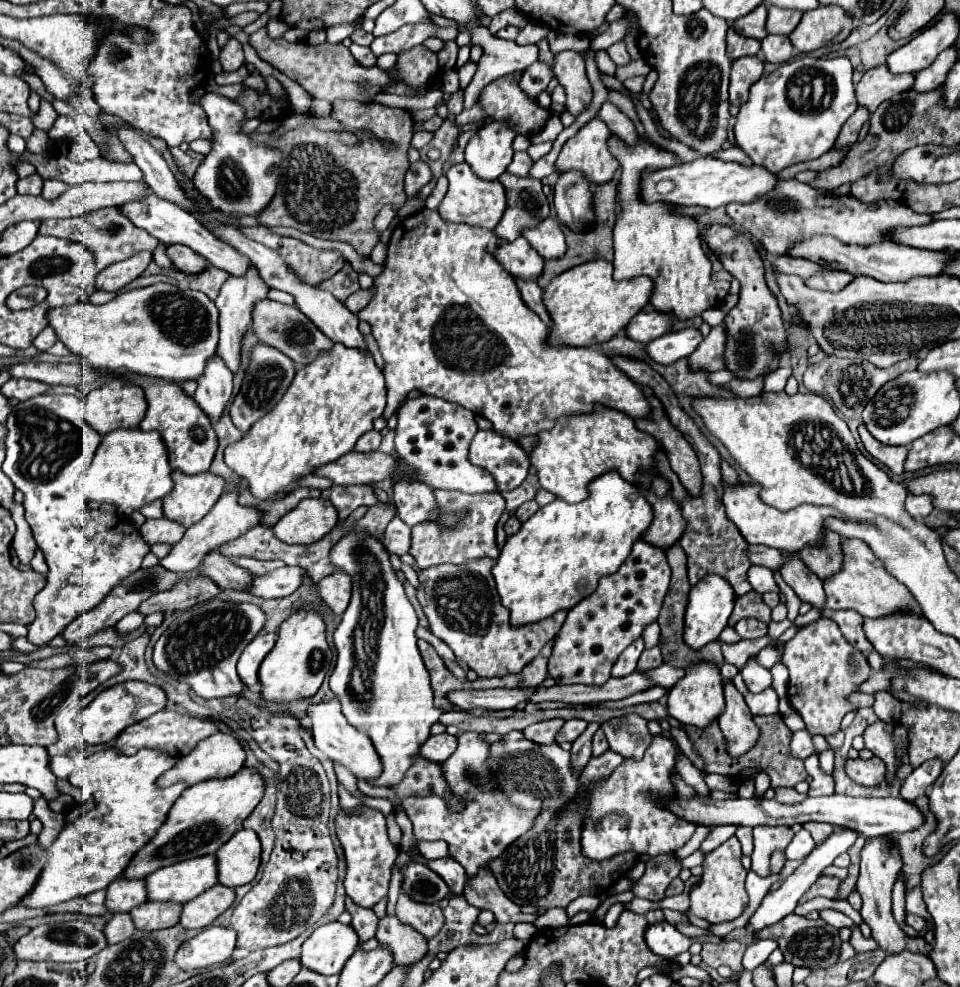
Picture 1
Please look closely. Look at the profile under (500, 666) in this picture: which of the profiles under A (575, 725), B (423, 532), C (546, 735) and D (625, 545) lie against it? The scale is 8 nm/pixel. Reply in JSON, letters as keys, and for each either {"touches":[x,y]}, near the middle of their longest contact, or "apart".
{"A":"apart","B":{"touches":[458,564]},"C":"apart","D":{"touches":[508,610]}}

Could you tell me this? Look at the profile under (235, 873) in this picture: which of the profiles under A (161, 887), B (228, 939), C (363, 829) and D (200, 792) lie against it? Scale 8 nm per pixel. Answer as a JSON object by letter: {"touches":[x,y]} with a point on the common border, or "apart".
{"A":{"touches":[217,868]},"B":"apart","C":"apart","D":{"touches":[228,839]}}

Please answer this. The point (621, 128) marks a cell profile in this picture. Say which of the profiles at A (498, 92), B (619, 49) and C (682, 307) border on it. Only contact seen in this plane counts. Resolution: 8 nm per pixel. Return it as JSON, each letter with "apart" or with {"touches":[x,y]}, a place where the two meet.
{"A":"apart","B":"apart","C":{"touches":[625,142]}}

